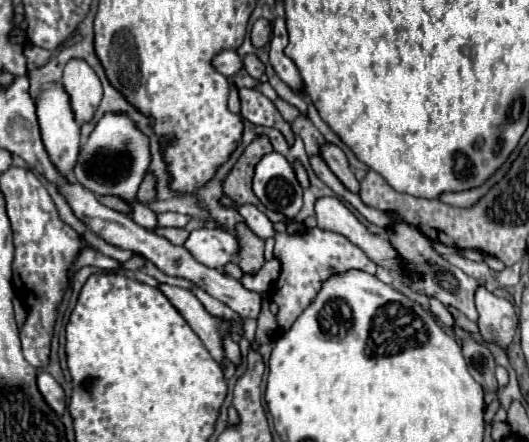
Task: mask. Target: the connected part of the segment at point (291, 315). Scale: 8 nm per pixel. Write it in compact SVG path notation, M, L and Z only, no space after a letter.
M305 228L295 234L277 234L275 236L275 250L273 256L281 262L281 274L273 284L271 290L271 300L275 302L277 296L277 324L285 332L291 328L291 324L297 320L297 316L313 302L317 296L317 290L321 290L323 282L333 276L341 274L345 270L363 270L367 274L375 274L377 266L355 246L351 244L345 236L327 232L321 228Z

